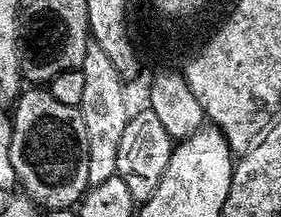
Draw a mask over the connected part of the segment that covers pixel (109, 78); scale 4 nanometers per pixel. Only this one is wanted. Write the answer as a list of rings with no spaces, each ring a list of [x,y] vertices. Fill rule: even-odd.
[[[91,41],[87,45],[87,53],[79,70],[83,73],[83,101],[80,108],[83,129],[87,129],[87,177],[90,187],[95,187],[107,181],[107,177],[117,174],[119,141],[123,141],[123,129],[127,129],[131,107],[125,104],[126,84],[115,65],[111,65],[107,53],[103,53],[97,43]]]

